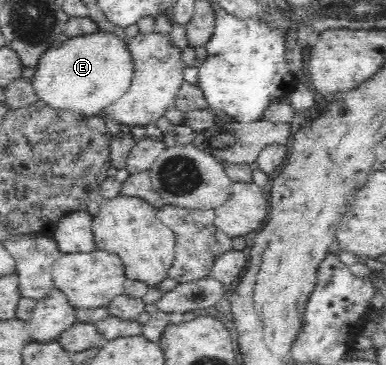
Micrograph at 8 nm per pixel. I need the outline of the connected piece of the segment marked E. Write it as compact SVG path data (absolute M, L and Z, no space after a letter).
M111 32L70 37L59 48L42 54L31 84L39 101L53 110L98 116L102 110L119 100L130 87L133 69L126 42Z

